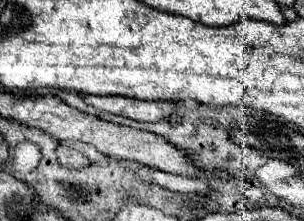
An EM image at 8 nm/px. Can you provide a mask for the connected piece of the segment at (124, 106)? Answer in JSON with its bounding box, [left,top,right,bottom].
[83,97,175,121]

